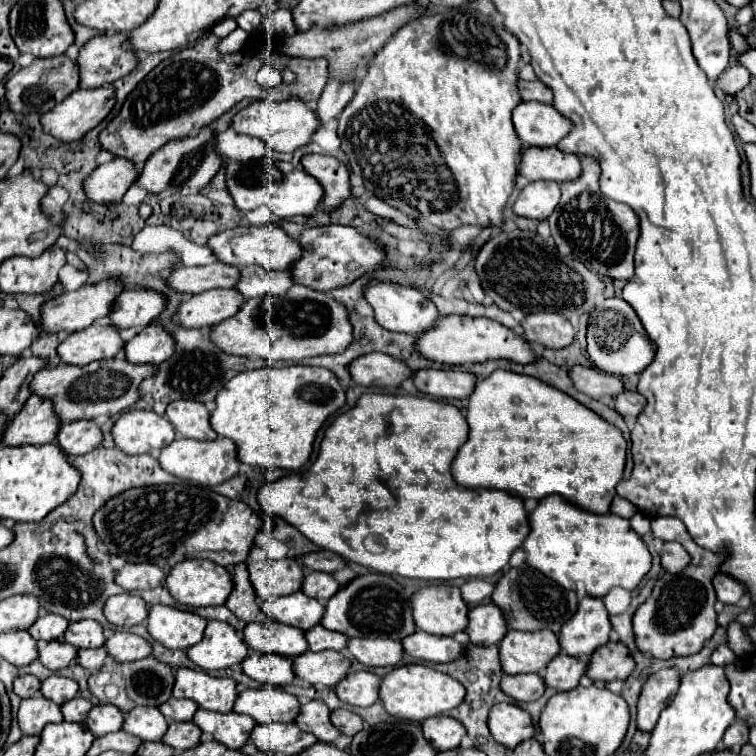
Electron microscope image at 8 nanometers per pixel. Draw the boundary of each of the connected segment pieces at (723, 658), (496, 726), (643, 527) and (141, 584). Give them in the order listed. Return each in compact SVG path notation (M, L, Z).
M720 644L720 646L712 652L712 656L710 656L710 662L712 662L714 666L724 666L724 664L736 662L736 660L738 660L738 656L736 656L726 644Z
M506 702L492 706L488 716L488 728L492 738L510 750L516 744L534 736L534 724L530 714L516 704Z
M638 512L638 514L630 520L630 526L632 526L632 530L634 530L638 536L644 536L644 534L650 532L650 518Z
M126 564L116 572L114 582L126 592L150 590L164 582L164 570L152 564Z

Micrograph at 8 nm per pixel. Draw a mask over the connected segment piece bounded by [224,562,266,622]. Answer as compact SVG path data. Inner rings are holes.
M244 562L236 564L232 568L232 584L234 584L234 588L224 606L228 610L232 610L244 622L264 622L266 614L260 610L262 602L254 596L254 590L250 588L248 570L246 570Z

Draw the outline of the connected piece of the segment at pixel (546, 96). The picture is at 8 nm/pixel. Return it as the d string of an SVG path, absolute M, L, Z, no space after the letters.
M518 80L518 90L522 100L538 100L544 104L552 104L552 90L548 90L548 86L544 86L544 82L534 80L534 82L526 82L526 80Z

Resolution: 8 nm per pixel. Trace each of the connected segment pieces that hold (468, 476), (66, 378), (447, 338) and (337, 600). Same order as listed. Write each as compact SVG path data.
M494 370L488 378L478 382L474 392L470 394L466 420L470 426L468 440L460 446L450 466L452 476L460 486L504 490L524 500L540 500L550 494L560 494L582 510L608 514L612 498L616 496L616 484L624 474L626 440L616 426L608 424L568 394L532 376Z
M122 356L112 360L90 362L88 366L58 366L44 368L32 378L32 394L48 398L54 404L54 414L60 422L96 420L128 410L138 400L138 384L152 374L156 366L132 366Z
M456 314L440 316L434 328L416 334L416 350L424 358L442 364L474 364L496 358L508 358L520 364L528 364L536 358L530 344L522 340L518 334L514 334L510 328L490 318L472 318L472 316L456 316Z
M364 574L340 588L326 604L320 624L326 630L342 632L348 638L390 638L402 640L416 632L408 592L386 574Z

